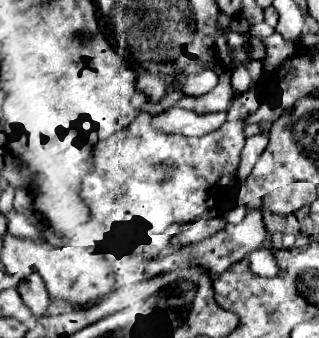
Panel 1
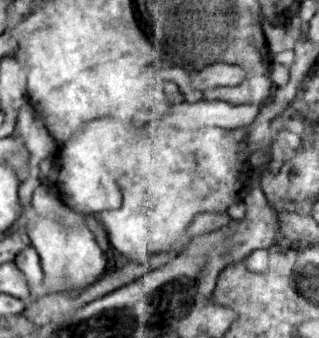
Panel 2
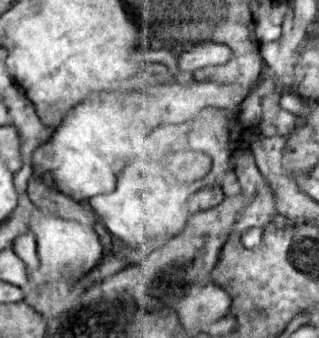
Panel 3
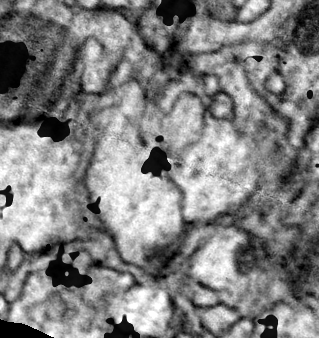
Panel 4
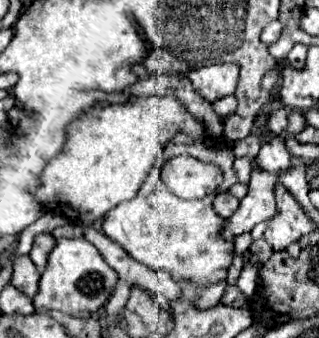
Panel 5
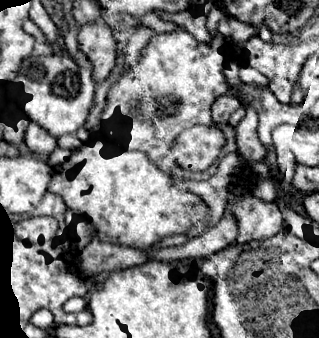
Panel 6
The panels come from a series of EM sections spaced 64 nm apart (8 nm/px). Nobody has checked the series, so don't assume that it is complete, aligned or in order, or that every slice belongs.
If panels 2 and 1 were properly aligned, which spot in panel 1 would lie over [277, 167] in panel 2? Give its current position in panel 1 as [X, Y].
[245, 174]

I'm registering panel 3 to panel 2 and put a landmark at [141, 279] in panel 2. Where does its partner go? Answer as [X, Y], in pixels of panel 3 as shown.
[139, 262]

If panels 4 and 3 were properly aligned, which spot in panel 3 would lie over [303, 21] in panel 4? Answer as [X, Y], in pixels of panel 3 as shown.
[317, 242]

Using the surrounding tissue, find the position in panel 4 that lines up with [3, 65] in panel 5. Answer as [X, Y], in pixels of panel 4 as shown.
[0, 251]

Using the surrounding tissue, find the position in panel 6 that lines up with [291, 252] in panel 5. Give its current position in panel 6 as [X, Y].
[265, 38]

